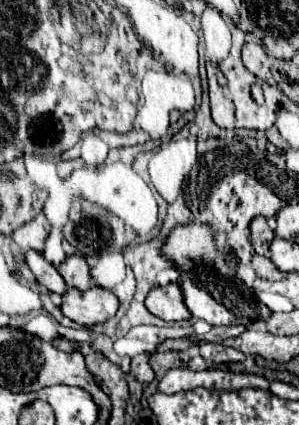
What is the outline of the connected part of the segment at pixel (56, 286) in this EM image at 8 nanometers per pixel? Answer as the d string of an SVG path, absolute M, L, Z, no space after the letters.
M28 251L26 253L26 263L32 269L32 273L36 275L36 281L40 285L44 285L48 291L60 293L60 295L66 291L66 285L64 285L64 279L60 277L60 273L50 263L46 263L40 253Z

